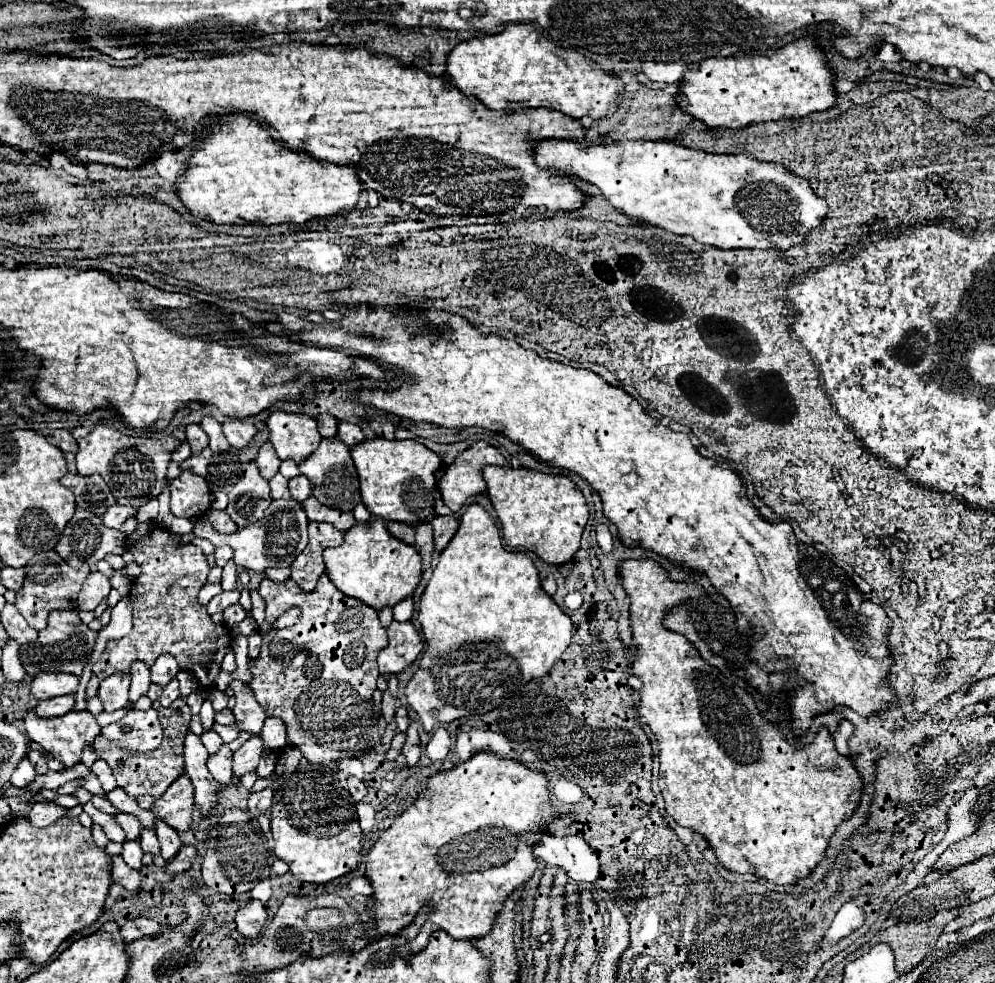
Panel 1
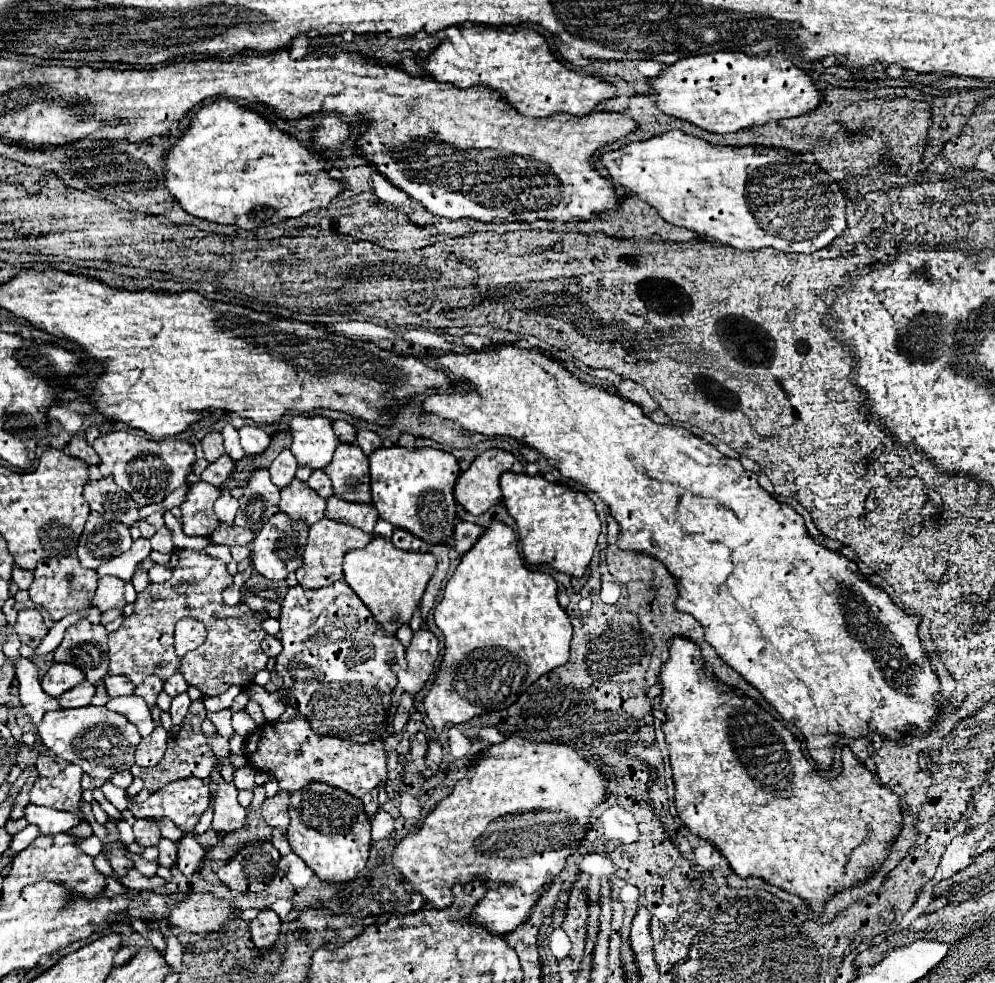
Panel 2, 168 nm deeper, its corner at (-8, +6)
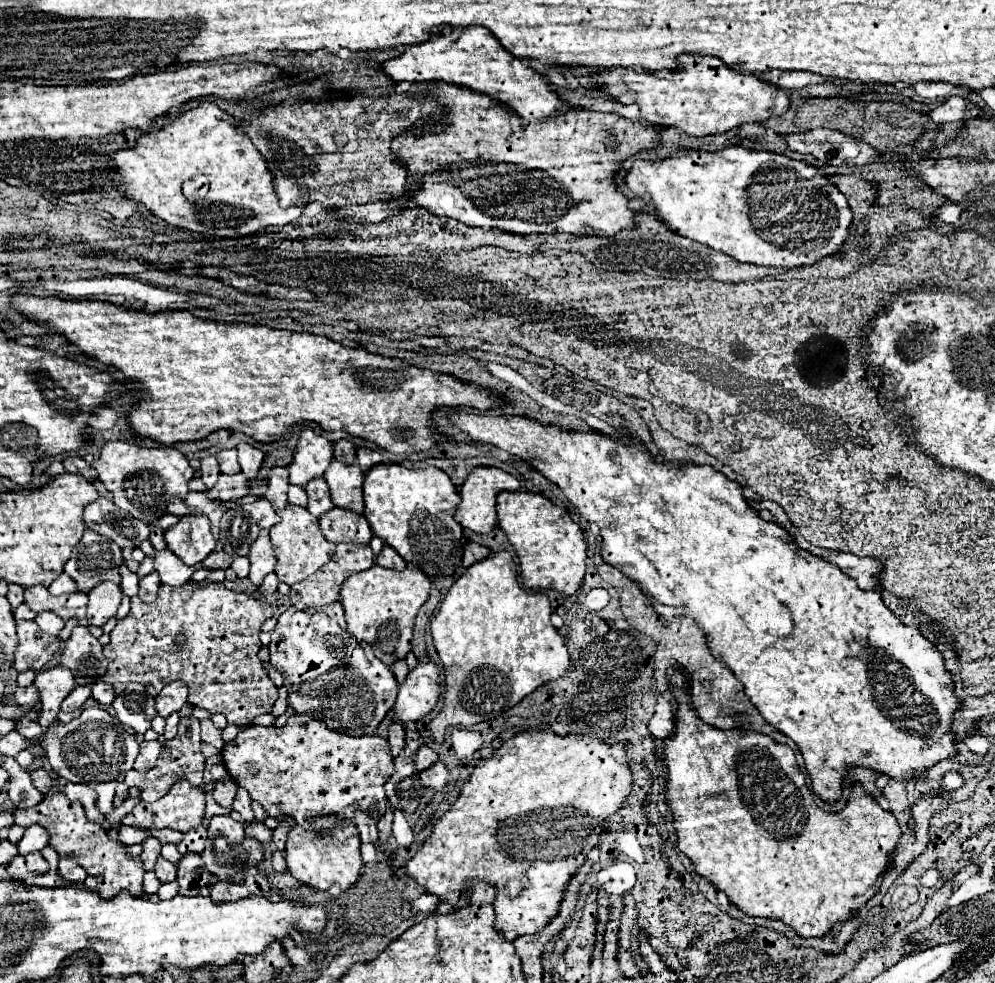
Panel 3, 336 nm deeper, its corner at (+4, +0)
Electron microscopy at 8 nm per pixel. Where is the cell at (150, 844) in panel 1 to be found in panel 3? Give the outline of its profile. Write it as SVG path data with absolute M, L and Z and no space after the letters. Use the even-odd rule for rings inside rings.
M159 857L159 859L157 859L157 867L155 867L155 875L159 877L161 883L165 883L165 881L175 881L175 877L177 877L177 867L175 867L173 863L165 861L163 857Z

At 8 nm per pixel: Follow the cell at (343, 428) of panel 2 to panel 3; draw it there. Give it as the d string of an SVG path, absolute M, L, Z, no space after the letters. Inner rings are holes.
M341 439L341 441L337 441L333 447L335 447L335 459L337 459L337 461L347 463L347 465L355 463L355 453L357 453L357 449L355 449L355 445L353 445L351 441Z

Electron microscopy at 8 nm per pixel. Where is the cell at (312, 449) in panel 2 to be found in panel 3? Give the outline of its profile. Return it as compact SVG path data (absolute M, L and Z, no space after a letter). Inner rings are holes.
M303 429L301 439L289 469L289 483L307 487L307 483L315 477L323 477L329 463L333 461L333 445L317 435L313 429Z

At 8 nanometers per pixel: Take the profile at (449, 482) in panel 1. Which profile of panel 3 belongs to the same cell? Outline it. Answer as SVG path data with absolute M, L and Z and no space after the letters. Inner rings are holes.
M497 467L473 469L467 481L459 487L461 503L455 521L473 533L489 533L497 525L495 505L501 491L519 491L519 481Z

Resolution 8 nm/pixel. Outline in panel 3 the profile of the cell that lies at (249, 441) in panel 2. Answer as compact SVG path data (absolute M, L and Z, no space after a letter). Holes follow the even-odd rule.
M239 443L237 451L239 451L239 463L241 463L243 473L249 479L257 479L257 473L261 469L261 463L263 463L265 453L259 451L259 449L255 449L255 447L251 447L249 443Z

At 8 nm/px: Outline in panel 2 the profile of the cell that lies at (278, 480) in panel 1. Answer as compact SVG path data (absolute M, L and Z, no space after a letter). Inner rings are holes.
M295 477L285 489L281 489L279 509L285 511L287 515L303 517L307 521L307 525L313 525L319 519L323 519L325 499L317 497L317 493L313 493L313 489L309 489L303 481L299 481Z

